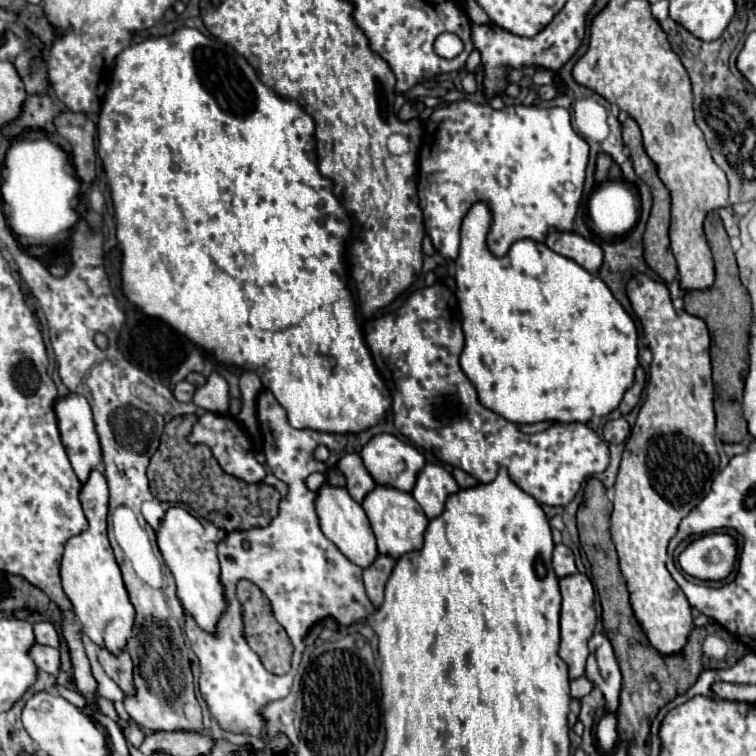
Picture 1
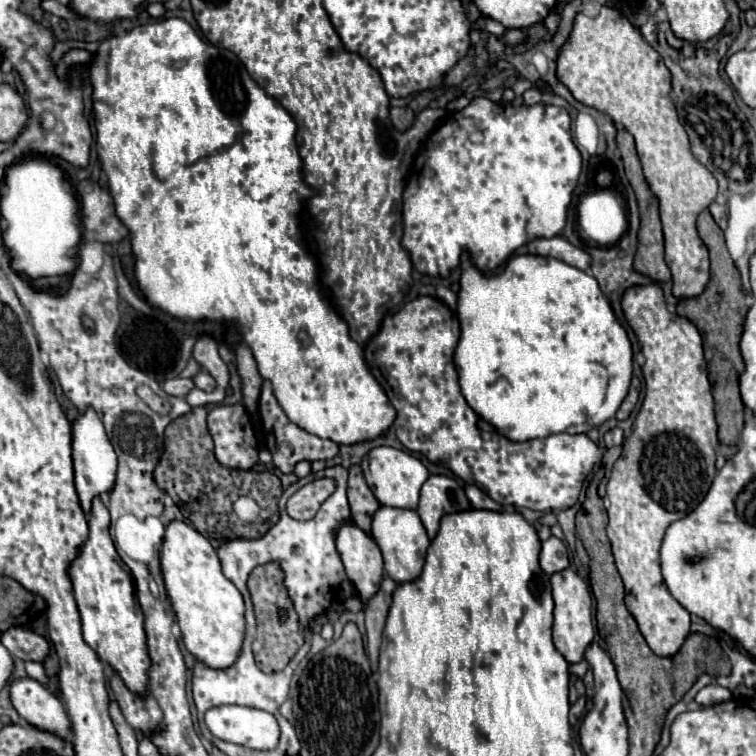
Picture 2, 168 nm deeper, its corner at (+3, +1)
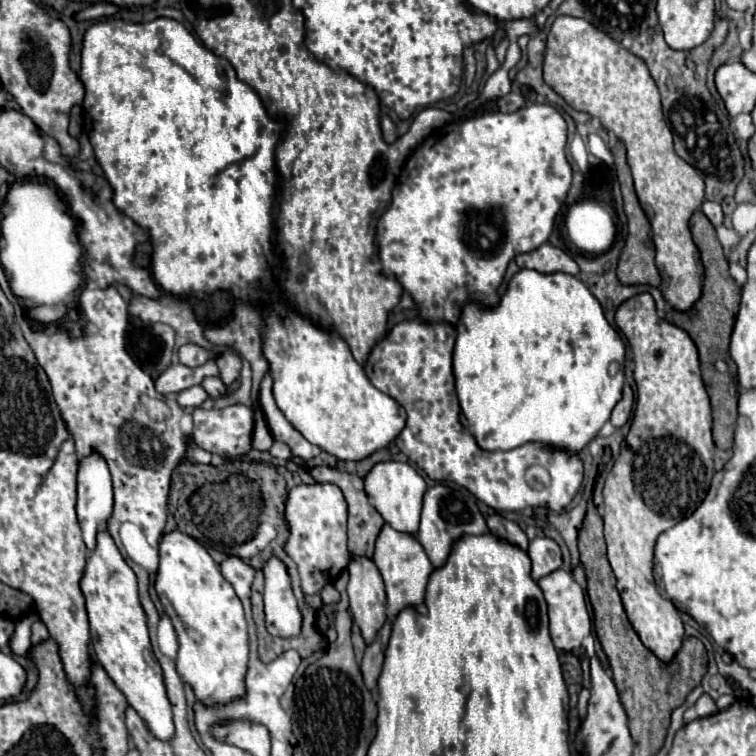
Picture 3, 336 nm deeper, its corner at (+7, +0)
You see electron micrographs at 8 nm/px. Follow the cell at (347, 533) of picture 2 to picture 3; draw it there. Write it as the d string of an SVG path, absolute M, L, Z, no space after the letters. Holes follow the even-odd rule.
M352 558L348 564L350 582L348 598L354 622L362 630L366 644L376 640L378 630L386 622L386 592L376 564L368 558Z

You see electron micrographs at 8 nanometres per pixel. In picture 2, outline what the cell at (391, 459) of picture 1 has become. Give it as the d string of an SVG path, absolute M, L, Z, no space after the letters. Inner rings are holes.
M374 447L370 453L364 455L362 459L362 469L366 475L366 483L372 489L372 493L376 495L376 499L382 505L392 505L392 507L408 507L408 509L416 509L418 505L418 493L420 493L420 485L428 479L428 469L424 467L424 463L414 457L412 453L394 449L394 447Z

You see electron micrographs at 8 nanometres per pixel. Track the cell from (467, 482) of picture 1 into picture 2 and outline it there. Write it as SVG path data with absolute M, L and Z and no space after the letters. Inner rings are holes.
M464 485L464 491L466 491L466 497L470 499L472 507L476 509L502 509L502 505L498 505L496 501L492 501L482 489L478 489L476 485Z

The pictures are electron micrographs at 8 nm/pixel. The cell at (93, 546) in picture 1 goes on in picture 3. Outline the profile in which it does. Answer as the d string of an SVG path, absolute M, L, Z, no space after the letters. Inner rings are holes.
M106 530L98 534L98 544L94 552L88 554L80 588L86 598L86 612L90 620L90 630L94 634L92 646L96 660L102 664L116 688L126 696L128 706L134 708L144 720L152 736L162 742L170 742L174 738L172 708L166 696L162 668L154 658L148 638L146 612L138 600L136 574L126 564L124 556L120 554L112 536Z

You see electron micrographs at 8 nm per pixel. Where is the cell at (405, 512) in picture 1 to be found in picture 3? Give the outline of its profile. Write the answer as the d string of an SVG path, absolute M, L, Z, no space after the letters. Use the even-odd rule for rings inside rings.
M388 524L384 526L384 530L380 532L380 538L376 542L376 550L374 550L374 564L382 574L382 580L386 584L386 596L388 596L388 614L390 616L398 616L400 610L404 608L414 608L420 614L426 614L426 606L424 606L424 592L426 592L426 584L430 574L434 572L434 566L430 562L430 558L426 556L424 548L420 546L420 542L410 536L410 534L402 534L392 530Z

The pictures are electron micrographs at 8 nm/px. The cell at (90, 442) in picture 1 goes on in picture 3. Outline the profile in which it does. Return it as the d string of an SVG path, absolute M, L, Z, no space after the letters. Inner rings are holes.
M82 458L78 470L78 522L86 548L92 552L100 526L112 514L112 478L102 458Z

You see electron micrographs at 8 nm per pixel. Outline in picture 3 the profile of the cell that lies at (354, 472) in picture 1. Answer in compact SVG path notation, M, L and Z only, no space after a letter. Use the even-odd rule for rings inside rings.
M316 466L316 468L310 468L310 474L314 476L314 480L318 482L330 482L330 484L336 484L346 502L348 502L348 552L352 556L366 556L366 558L372 558L374 556L374 544L376 544L376 538L380 536L382 532L382 526L384 526L384 520L382 516L376 512L374 506L370 506L368 498L366 498L366 492L364 492L364 482L362 478L354 476L354 474L346 474L346 472L340 472L336 468L328 468L328 466Z

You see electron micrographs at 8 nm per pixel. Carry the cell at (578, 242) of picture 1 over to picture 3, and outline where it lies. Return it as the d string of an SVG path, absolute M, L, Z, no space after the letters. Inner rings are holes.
M544 244L528 254L516 256L516 264L518 264L518 268L530 268L530 270L536 270L542 274L564 272L564 274L578 276L578 272L580 272L578 264L562 248L554 248L552 244Z

